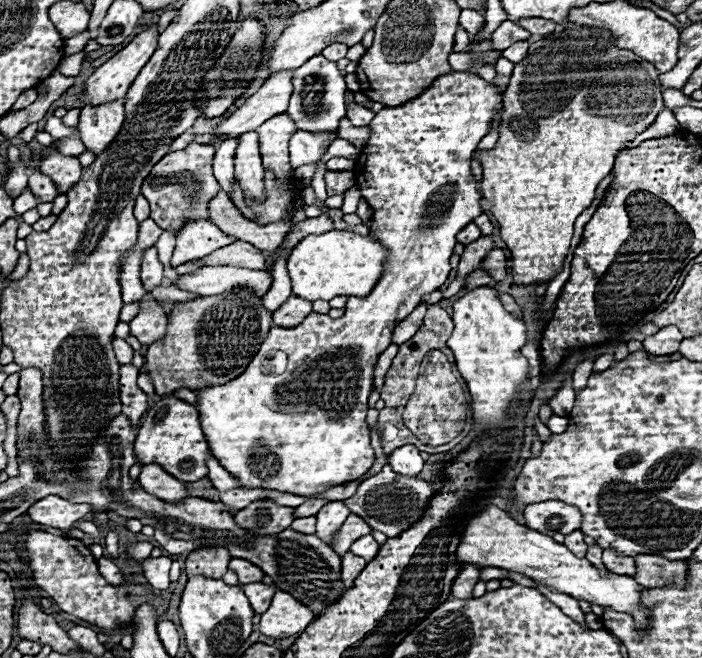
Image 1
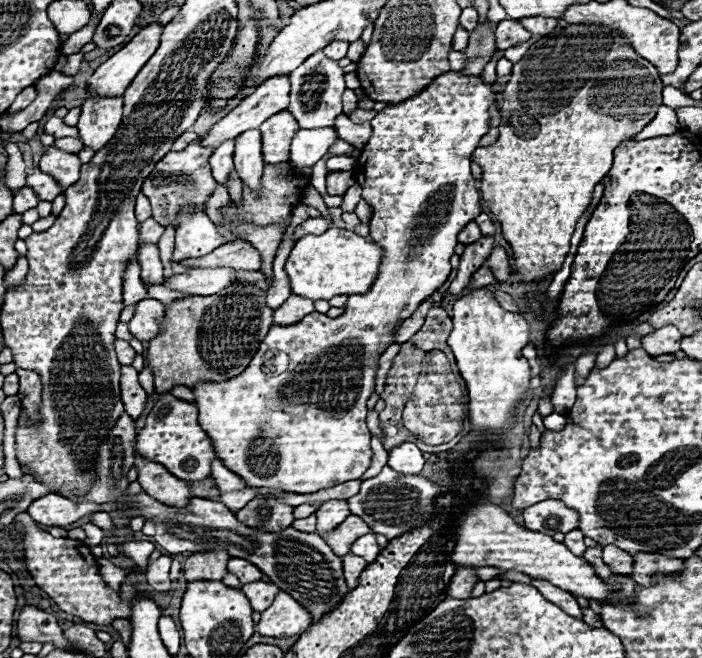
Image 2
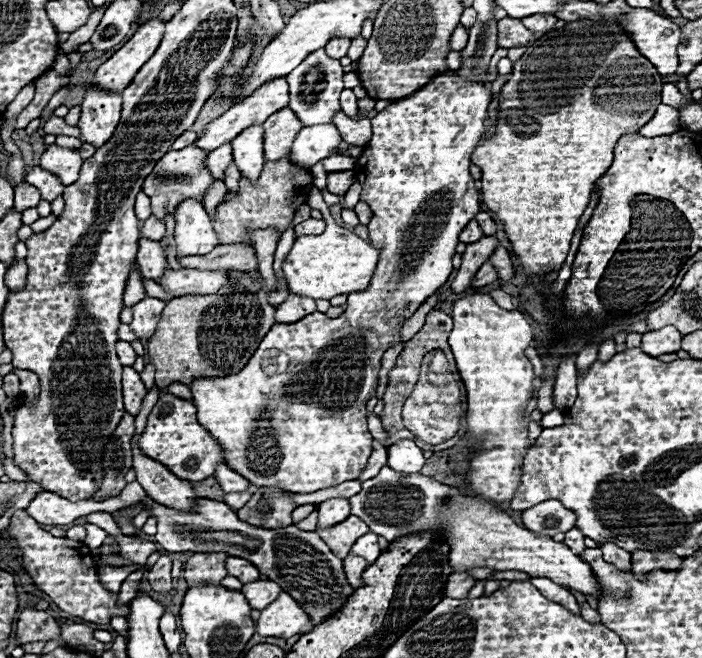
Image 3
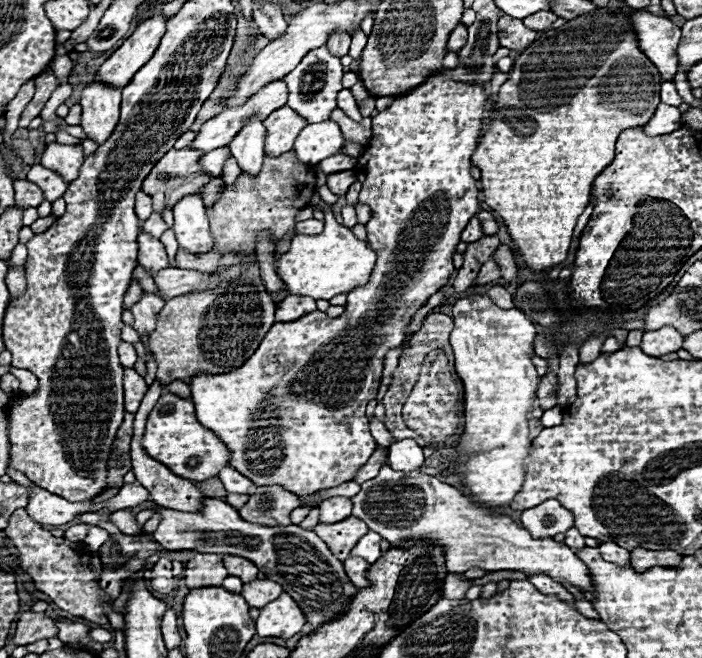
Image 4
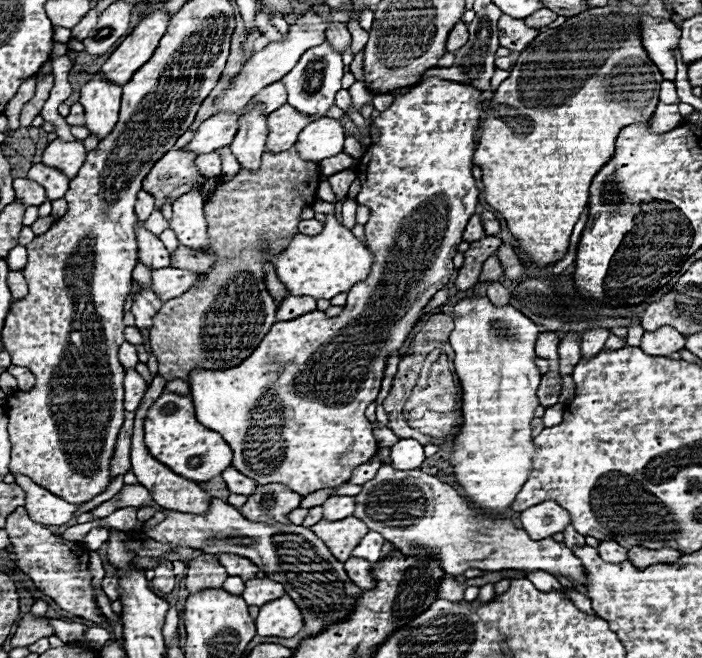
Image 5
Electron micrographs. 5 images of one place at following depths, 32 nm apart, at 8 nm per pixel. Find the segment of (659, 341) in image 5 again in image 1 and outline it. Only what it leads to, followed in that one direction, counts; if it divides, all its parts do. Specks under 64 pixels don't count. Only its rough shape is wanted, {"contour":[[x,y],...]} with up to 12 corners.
{"contour":[[676,326],[646,336],[642,344],[652,356],[678,352],[684,336]]}

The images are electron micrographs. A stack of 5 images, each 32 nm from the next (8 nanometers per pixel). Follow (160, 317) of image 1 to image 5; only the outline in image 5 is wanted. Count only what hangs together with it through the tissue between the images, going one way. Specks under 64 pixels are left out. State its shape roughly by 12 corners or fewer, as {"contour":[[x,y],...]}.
{"contour":[[140,290],[132,304],[136,328],[152,328],[162,300],[152,290]]}

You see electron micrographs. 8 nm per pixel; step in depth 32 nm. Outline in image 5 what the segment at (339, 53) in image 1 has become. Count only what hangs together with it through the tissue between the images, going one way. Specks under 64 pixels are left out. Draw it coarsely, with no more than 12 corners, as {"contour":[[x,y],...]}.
{"contour":[[332,24],[326,38],[336,52],[350,46],[350,32]]}

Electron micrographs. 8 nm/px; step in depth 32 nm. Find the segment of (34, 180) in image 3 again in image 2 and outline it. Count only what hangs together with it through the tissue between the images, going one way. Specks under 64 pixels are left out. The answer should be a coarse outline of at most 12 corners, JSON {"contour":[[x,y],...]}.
{"contour":[[38,168],[28,176],[28,186],[44,202],[52,202],[62,188]]}

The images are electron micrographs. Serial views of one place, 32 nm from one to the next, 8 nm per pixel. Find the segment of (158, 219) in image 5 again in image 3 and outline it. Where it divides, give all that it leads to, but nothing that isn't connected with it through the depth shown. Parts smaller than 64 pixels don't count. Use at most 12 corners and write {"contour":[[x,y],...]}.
{"contour":[[156,218],[142,222],[140,234],[158,242],[166,232],[166,226]]}

